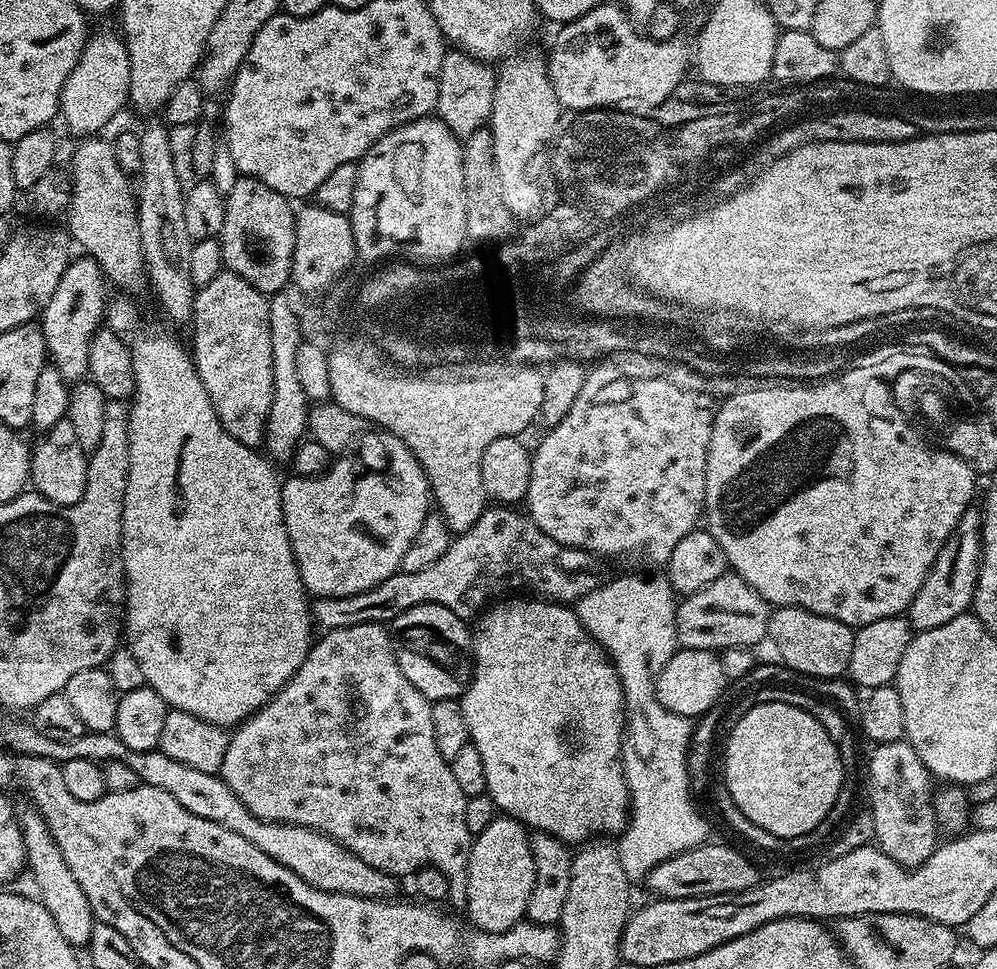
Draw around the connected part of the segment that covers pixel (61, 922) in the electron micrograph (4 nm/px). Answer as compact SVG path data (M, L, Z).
M25 806L19 809L18 819L24 839L26 868L29 873L32 871L32 880L36 883L35 895L46 906L46 910L50 910L50 918L54 918L62 938L66 938L66 942L70 942L73 948L83 949L90 942L90 930L94 930L98 922L90 901L82 891L82 885L74 879L70 866L66 866L62 850L58 850L58 842L54 842L54 834L50 834L42 814L31 806Z

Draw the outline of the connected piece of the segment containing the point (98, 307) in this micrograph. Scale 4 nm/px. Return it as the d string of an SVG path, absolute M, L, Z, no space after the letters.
M78 256L69 259L62 279L58 281L50 302L46 302L38 320L39 330L44 336L47 359L66 382L83 380L88 376L90 338L94 338L96 331L105 323L106 309L110 303L110 296L104 293L104 272L91 256Z

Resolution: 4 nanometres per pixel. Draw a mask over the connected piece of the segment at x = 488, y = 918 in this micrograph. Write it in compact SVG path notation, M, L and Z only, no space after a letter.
M503 814L497 815L494 822L490 822L490 826L486 826L486 830L482 830L482 834L475 836L472 842L472 849L470 850L470 862L468 863L468 873L466 874L466 898L468 899L468 906L466 915L472 919L471 927L477 932L489 932L490 934L502 934L506 930L510 930L510 926L519 924L521 920L528 915L528 903L530 902L530 894L534 890L534 882L536 881L536 867L534 866L534 854L528 845L528 838L530 832L524 825L519 824L517 820L512 819L511 816Z

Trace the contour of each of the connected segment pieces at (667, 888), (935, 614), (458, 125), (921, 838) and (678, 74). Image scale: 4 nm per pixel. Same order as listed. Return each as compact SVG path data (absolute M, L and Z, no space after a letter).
M705 842L696 848L686 850L674 858L666 858L646 877L646 885L653 897L662 900L681 900L695 896L721 896L731 892L741 892L753 888L758 883L756 868L736 848L727 848L724 844Z
M976 506L964 511L954 534L950 534L946 546L938 550L938 558L934 558L934 566L930 566L926 582L922 582L922 590L914 594L914 602L910 602L906 615L916 632L946 626L946 622L971 609L980 569L980 513L981 509Z
M445 51L438 82L435 115L454 135L467 138L491 121L496 72L491 63L476 60L469 52Z
M904 740L877 744L871 750L868 784L872 787L870 811L874 818L875 843L903 868L922 866L938 846L936 812L932 809L933 777L922 758Z
M604 2L597 3L594 10L590 10L586 14L582 14L582 18L571 20L568 24L561 24L555 29L556 37L552 40L552 53L547 53L546 59L548 61L548 73L550 74L550 86L554 86L554 94L556 101L559 102L561 109L568 110L568 108L576 108L577 113L587 112L591 109L607 109L609 106L624 106L627 100L636 100L637 105L641 104L657 104L658 102L666 102L673 99L673 92L675 87L680 82L686 79L687 68L690 68L690 44L683 40L683 35L677 35L669 40L653 40L651 36L640 32L635 23L630 19L627 11L619 3L604 4Z

